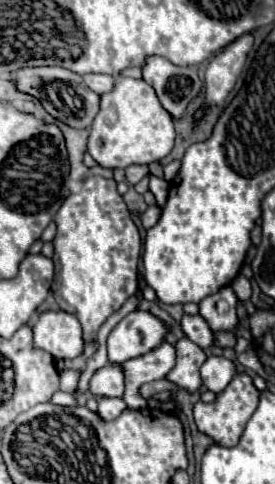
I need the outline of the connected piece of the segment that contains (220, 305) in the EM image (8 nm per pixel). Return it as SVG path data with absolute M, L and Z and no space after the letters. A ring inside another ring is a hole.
M231 286L217 290L215 294L199 302L199 314L207 320L211 330L235 330L237 296Z

